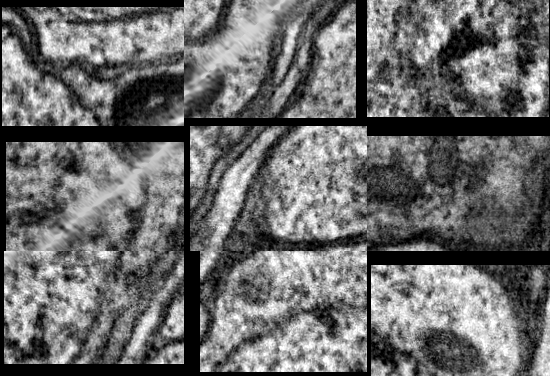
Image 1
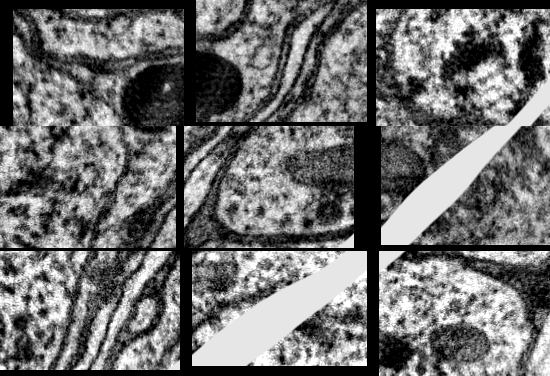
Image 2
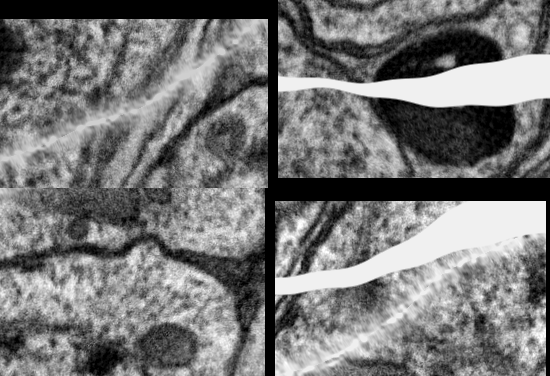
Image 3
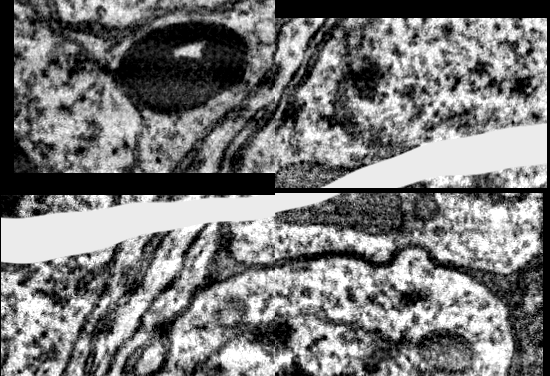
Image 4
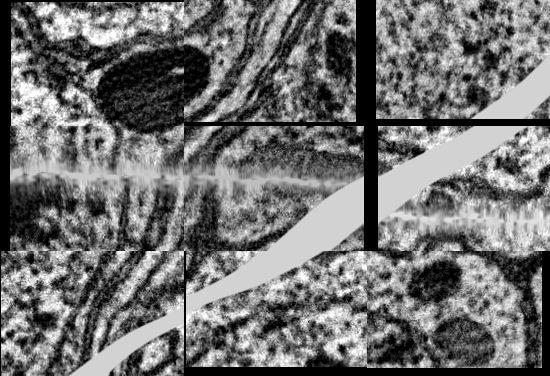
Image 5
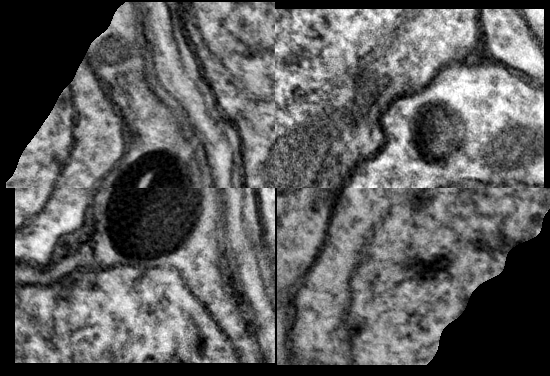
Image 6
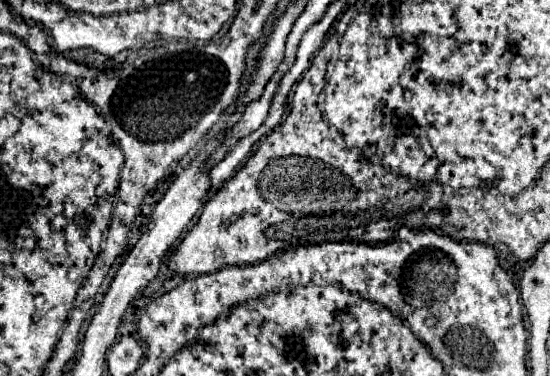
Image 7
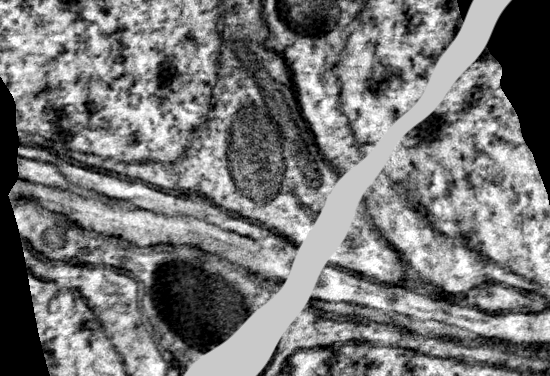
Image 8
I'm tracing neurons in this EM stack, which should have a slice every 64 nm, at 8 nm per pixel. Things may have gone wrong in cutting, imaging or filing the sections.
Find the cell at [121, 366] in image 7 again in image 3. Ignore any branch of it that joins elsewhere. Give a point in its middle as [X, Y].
[159, 180]

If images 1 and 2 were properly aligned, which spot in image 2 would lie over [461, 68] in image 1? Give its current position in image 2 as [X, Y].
[466, 81]

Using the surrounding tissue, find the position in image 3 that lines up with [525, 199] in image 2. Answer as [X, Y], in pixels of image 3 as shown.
[216, 192]

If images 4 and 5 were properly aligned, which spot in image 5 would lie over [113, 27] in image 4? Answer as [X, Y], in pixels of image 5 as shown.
[95, 48]

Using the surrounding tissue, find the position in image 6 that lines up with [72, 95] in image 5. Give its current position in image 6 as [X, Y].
[110, 279]

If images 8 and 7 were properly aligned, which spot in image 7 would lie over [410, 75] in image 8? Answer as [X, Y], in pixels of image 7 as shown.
[339, 355]

